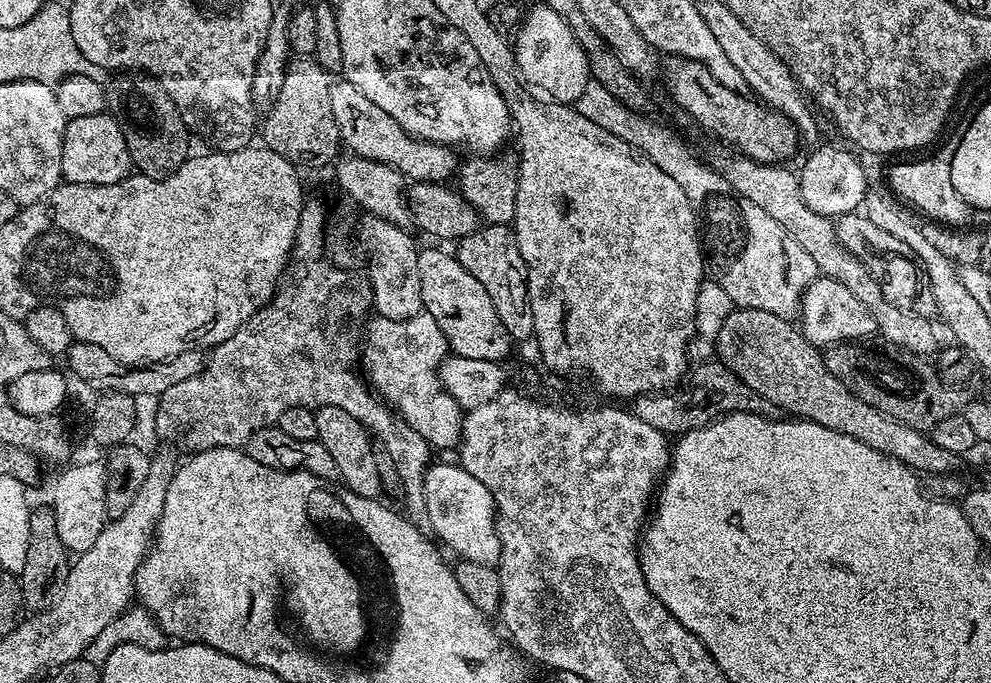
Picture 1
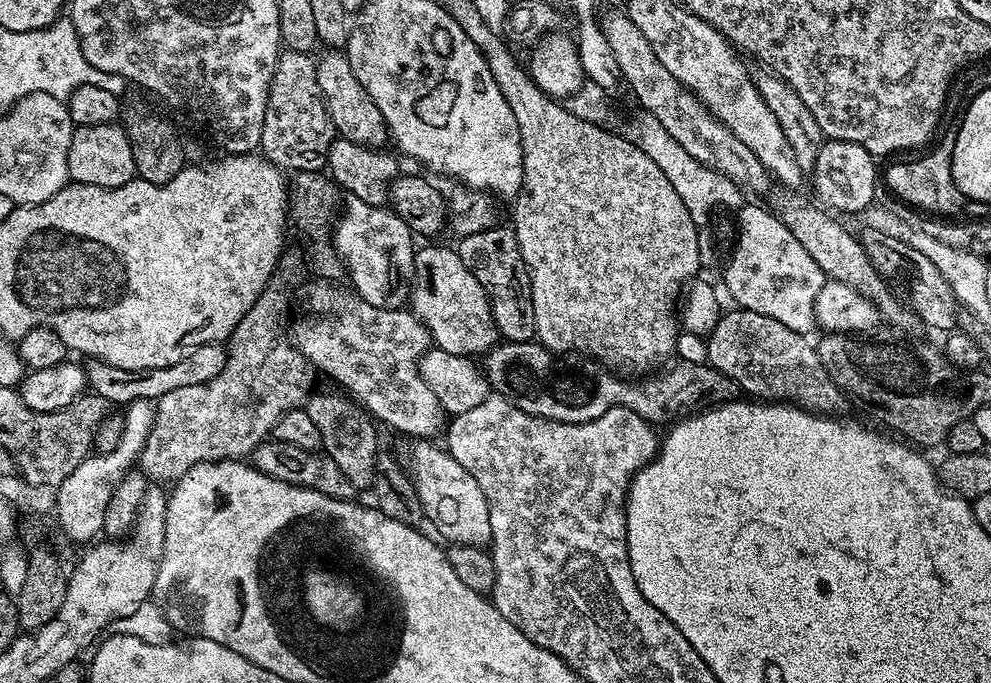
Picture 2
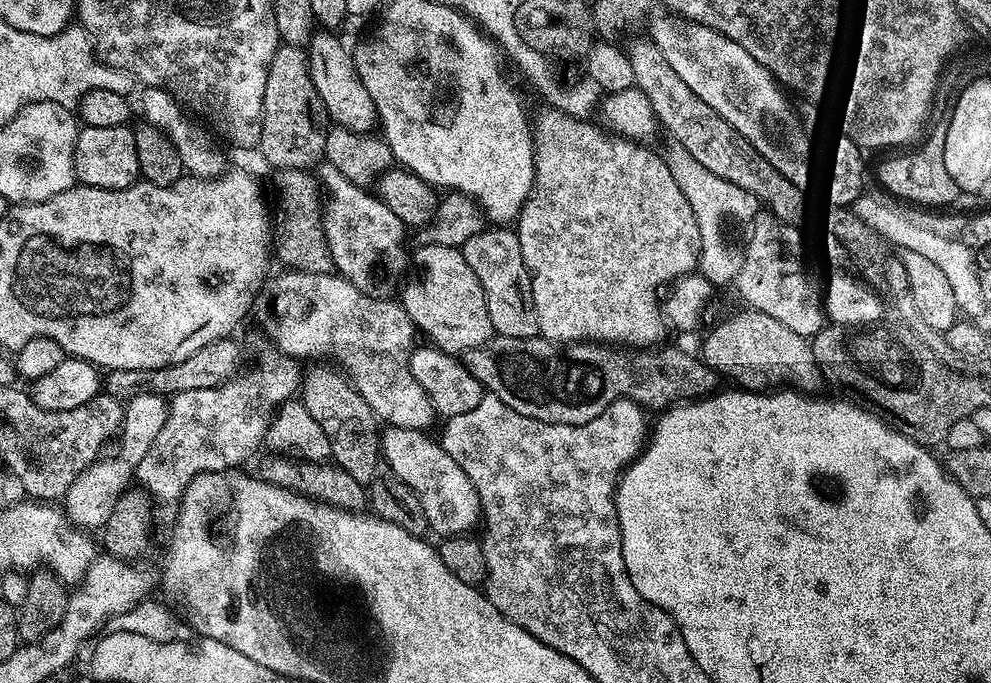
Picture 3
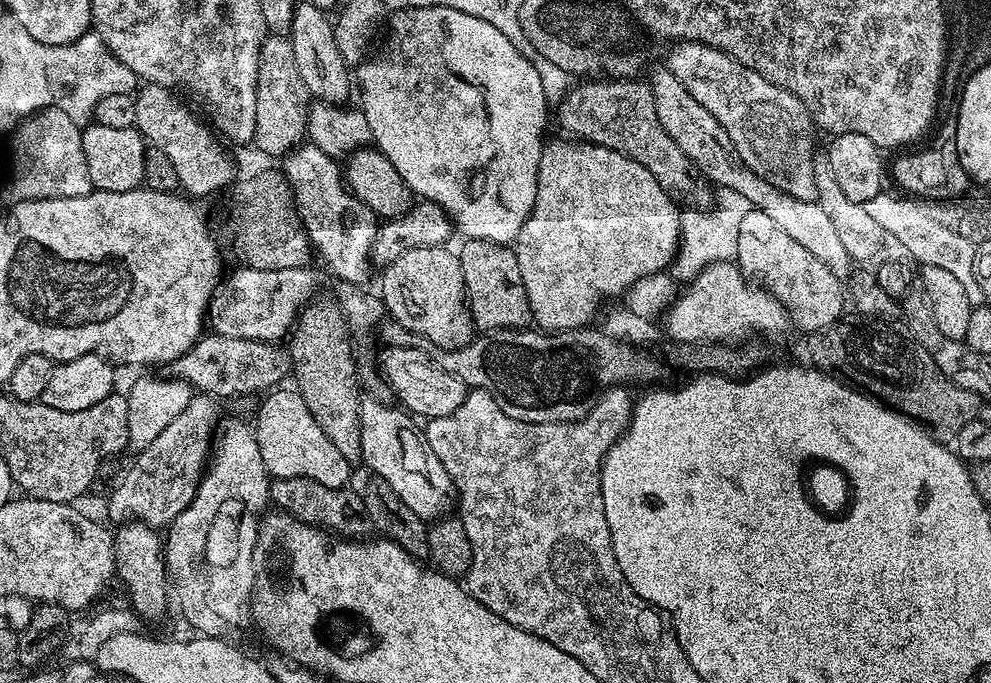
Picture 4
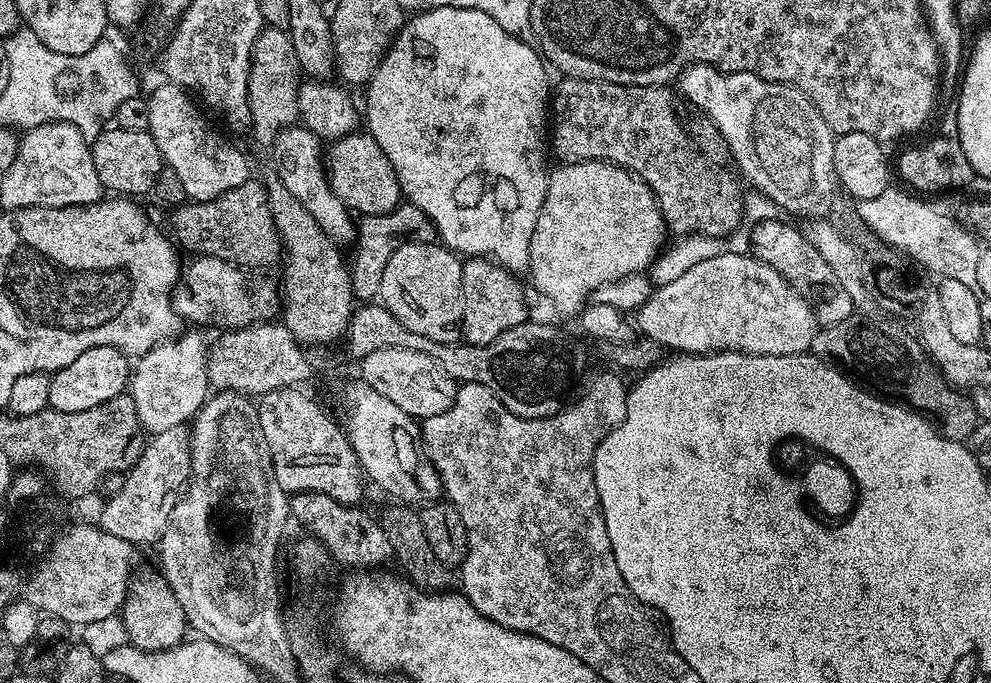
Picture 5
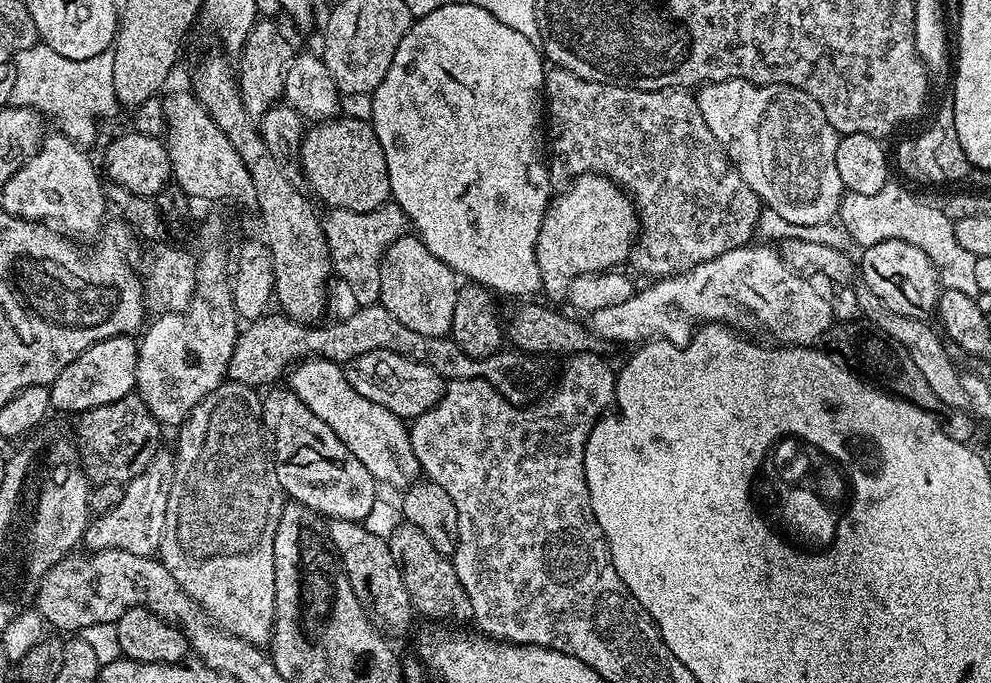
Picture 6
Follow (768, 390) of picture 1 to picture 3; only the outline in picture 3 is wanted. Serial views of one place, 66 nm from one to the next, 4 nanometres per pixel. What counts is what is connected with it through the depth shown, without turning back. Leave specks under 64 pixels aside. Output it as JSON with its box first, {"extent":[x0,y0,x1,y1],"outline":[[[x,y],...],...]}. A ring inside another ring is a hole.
{"extent":[700,309,821,391],"outline":[[[745,309],[710,331],[702,344],[700,357],[717,375],[728,377],[745,391],[767,391],[779,386],[811,388],[821,381],[811,341],[796,334],[776,318],[756,309]]]}

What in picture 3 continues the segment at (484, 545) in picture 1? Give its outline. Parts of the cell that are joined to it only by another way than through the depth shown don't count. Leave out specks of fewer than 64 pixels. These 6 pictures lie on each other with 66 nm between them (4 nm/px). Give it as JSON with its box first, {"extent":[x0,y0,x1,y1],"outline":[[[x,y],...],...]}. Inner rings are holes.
{"extent":[380,427,481,537],"outline":[[[385,427],[380,437],[380,451],[382,453],[383,463],[388,464],[387,471],[398,477],[402,482],[406,482],[406,486],[410,486],[410,490],[414,490],[414,494],[422,502],[422,510],[428,519],[429,529],[434,533],[440,532],[441,537],[459,536],[468,534],[473,531],[472,527],[477,527],[478,521],[481,519],[481,510],[478,494],[475,492],[474,484],[470,482],[470,478],[453,458],[450,458],[446,450],[440,442],[434,441],[428,437],[427,431],[418,429],[402,429],[395,427]]]}

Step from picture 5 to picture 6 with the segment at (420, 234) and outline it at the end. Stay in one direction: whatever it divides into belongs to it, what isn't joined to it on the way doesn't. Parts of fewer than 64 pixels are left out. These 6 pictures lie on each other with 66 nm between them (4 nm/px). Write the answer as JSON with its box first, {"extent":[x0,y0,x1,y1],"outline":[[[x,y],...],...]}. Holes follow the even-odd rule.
{"extent":[322,202,409,305],"outline":[[[395,202],[383,204],[369,212],[333,208],[325,213],[322,225],[333,273],[344,279],[345,286],[356,295],[357,305],[377,303],[380,295],[380,259],[398,237],[409,231],[408,216]]]}

